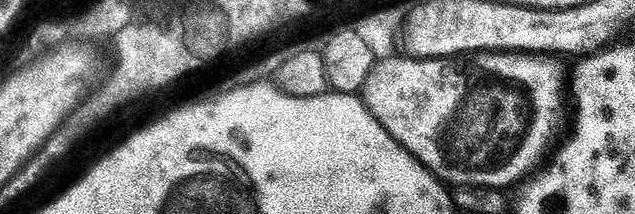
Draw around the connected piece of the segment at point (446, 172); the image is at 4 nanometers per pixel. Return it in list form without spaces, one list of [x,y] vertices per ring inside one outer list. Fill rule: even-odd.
[[[477,51],[467,57],[449,57],[447,59],[414,59],[407,57],[381,59],[377,62],[374,71],[377,76],[384,75],[384,92],[381,95],[365,94],[363,101],[370,114],[441,183],[451,185],[453,188],[455,188],[454,186],[472,187],[471,189],[512,187],[527,180],[540,167],[542,153],[546,153],[546,149],[557,134],[556,122],[559,121],[560,110],[564,107],[564,71],[556,63],[559,62],[552,57],[519,51]]]

